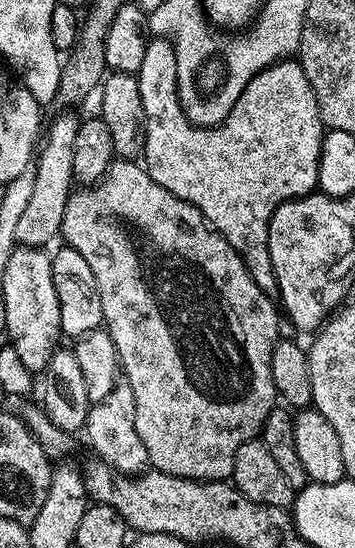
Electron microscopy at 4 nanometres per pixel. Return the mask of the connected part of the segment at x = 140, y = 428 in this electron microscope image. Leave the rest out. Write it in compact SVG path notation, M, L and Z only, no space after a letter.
M118 158L109 164L109 168L95 185L85 185L77 190L70 194L66 203L59 235L67 246L75 249L75 253L83 257L83 261L87 261L87 266L91 269L91 277L95 277L95 285L101 302L103 327L109 332L111 341L115 341L117 361L123 368L124 382L129 384L131 397L134 398L135 433L139 441L143 443L143 449L147 451L148 466L154 471L162 471L180 479L228 480L233 473L235 453L239 445L260 436L261 426L267 421L267 417L272 413L279 399L275 381L271 381L271 353L273 344L278 340L277 320L279 318L279 311L274 300L264 295L259 285L255 285L251 273L241 260L241 254L233 248L229 240L223 238L206 223L199 209L175 197L175 193L163 189L163 185L159 185L145 172L140 162Z

